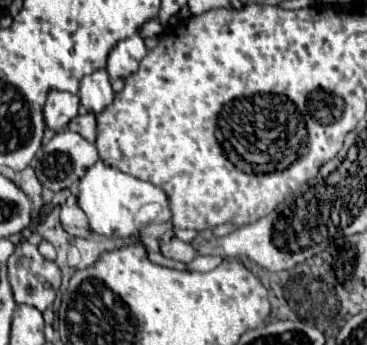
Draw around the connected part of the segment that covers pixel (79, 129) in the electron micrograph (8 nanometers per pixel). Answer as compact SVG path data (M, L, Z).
M85 114L85 116L75 116L69 122L69 130L81 134L87 142L95 142L95 134L97 134L97 126L95 126L95 114Z

